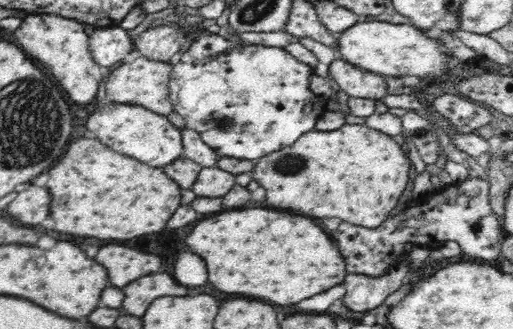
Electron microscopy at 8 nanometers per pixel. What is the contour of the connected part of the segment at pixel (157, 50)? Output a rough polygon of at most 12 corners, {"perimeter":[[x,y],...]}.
{"perimeter":[[150,27],[133,40],[153,61],[168,62],[179,48],[179,30]]}

